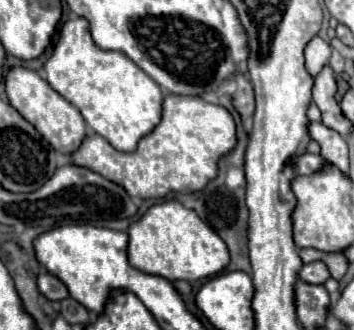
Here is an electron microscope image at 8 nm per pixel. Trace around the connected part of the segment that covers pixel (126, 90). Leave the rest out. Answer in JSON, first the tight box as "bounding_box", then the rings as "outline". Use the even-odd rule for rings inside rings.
{"bounding_box":[45,18,163,152],"outline":[[[69,18],[61,26],[53,54],[45,62],[45,72],[47,82],[81,112],[87,126],[121,152],[133,152],[139,138],[161,120],[163,92],[159,84],[123,52],[95,46],[85,18]]]}

